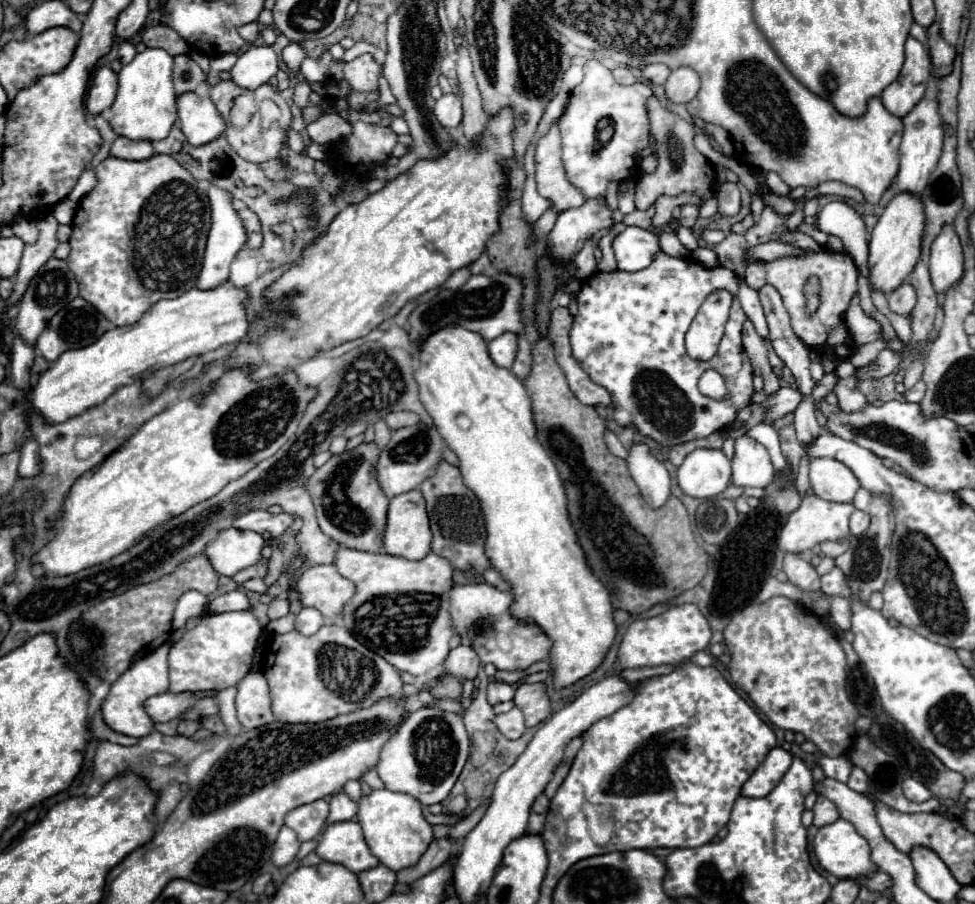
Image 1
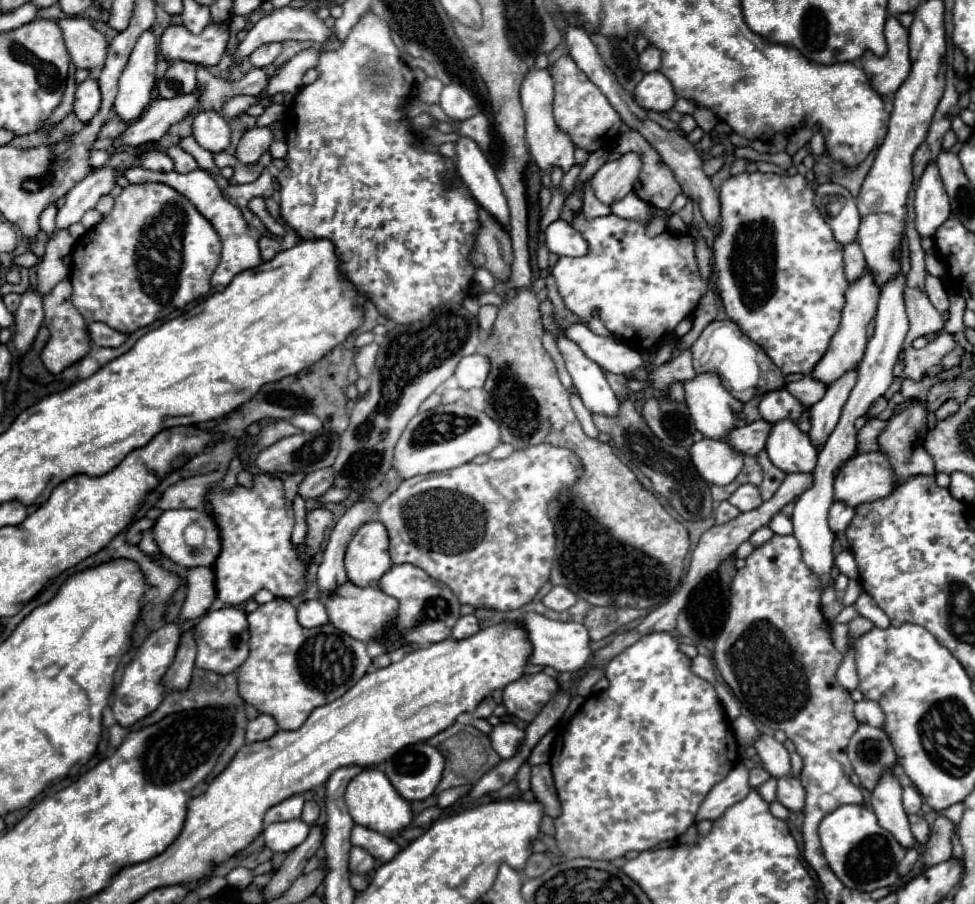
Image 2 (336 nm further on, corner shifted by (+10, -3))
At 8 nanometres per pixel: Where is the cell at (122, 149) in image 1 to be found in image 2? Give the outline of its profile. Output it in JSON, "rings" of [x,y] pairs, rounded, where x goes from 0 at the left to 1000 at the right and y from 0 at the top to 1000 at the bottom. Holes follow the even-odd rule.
{"rings":[[[151,168],[145,173],[145,184],[157,190],[175,190],[177,188],[177,177],[175,173],[167,168]]]}

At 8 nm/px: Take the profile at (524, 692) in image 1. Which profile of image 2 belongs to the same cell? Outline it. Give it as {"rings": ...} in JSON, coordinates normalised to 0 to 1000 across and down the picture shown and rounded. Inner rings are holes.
{"rings":[[[559,743],[543,746],[518,759],[516,781],[524,792],[545,799],[549,790],[557,783],[557,779],[561,779],[571,763],[573,763],[571,752],[567,752]]]}

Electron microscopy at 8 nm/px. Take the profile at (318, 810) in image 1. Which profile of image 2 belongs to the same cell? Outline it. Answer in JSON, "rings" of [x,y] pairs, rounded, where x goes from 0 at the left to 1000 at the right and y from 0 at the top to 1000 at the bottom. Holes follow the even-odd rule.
{"rings":[[[298,881],[282,892],[278,892],[274,898],[272,898],[272,905],[270,905],[270,912],[280,912],[280,909],[290,909],[290,907],[305,907],[309,903],[309,896],[311,896],[311,881]]]}

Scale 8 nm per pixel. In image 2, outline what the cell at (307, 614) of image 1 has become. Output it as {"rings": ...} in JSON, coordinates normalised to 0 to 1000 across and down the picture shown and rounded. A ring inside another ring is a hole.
{"rings":[[[329,664],[311,666],[305,675],[305,684],[307,684],[307,690],[311,690],[311,695],[323,695],[323,692],[337,690],[337,681]]]}

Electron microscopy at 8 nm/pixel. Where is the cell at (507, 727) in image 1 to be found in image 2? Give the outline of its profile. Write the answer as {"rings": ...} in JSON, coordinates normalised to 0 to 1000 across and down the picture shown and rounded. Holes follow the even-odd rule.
{"rings":[[[514,799],[506,805],[502,816],[504,816],[508,832],[514,836],[514,841],[520,841],[532,832],[538,819],[538,808],[530,805],[526,799]]]}

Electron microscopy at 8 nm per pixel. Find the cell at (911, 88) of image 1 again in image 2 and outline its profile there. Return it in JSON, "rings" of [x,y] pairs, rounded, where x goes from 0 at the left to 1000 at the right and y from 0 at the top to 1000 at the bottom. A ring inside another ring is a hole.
{"rings":[[[912,18],[908,24],[908,42],[910,42],[908,62],[897,62],[893,55],[889,55],[881,64],[881,69],[889,80],[893,95],[902,104],[916,104],[926,93],[934,77],[934,64],[930,53],[932,35],[922,27],[918,18]]]}

